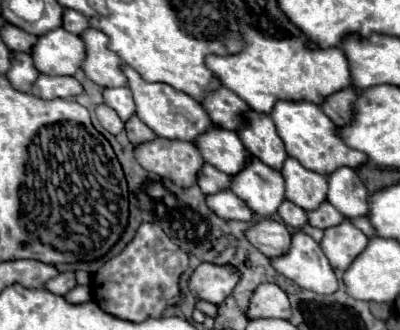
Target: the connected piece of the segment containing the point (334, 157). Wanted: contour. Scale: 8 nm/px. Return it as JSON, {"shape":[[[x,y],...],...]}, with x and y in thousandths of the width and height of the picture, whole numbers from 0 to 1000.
{"shape":[[[690,309],[675,358],[690,376],[690,400],[705,418],[720,473],[740,479],[760,509],[785,515],[805,533],[830,527],[830,515],[845,515],[850,503],[870,503],[880,515],[920,497],[920,473],[900,455],[870,448],[870,436],[850,418],[840,376],[805,339],[800,321],[780,309]]]}

